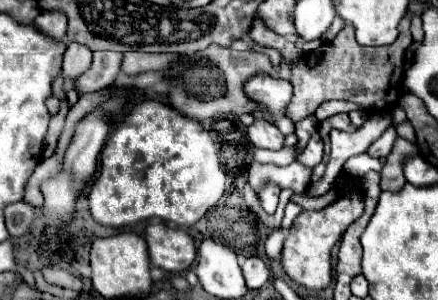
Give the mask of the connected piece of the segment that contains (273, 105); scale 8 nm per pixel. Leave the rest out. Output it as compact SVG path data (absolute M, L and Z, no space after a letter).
M259 73L245 83L245 91L253 101L257 101L263 107L265 113L275 117L275 125L283 135L289 135L295 131L293 121L285 115L285 107L291 101L291 93L293 93L293 87L289 81L273 79L269 75Z

